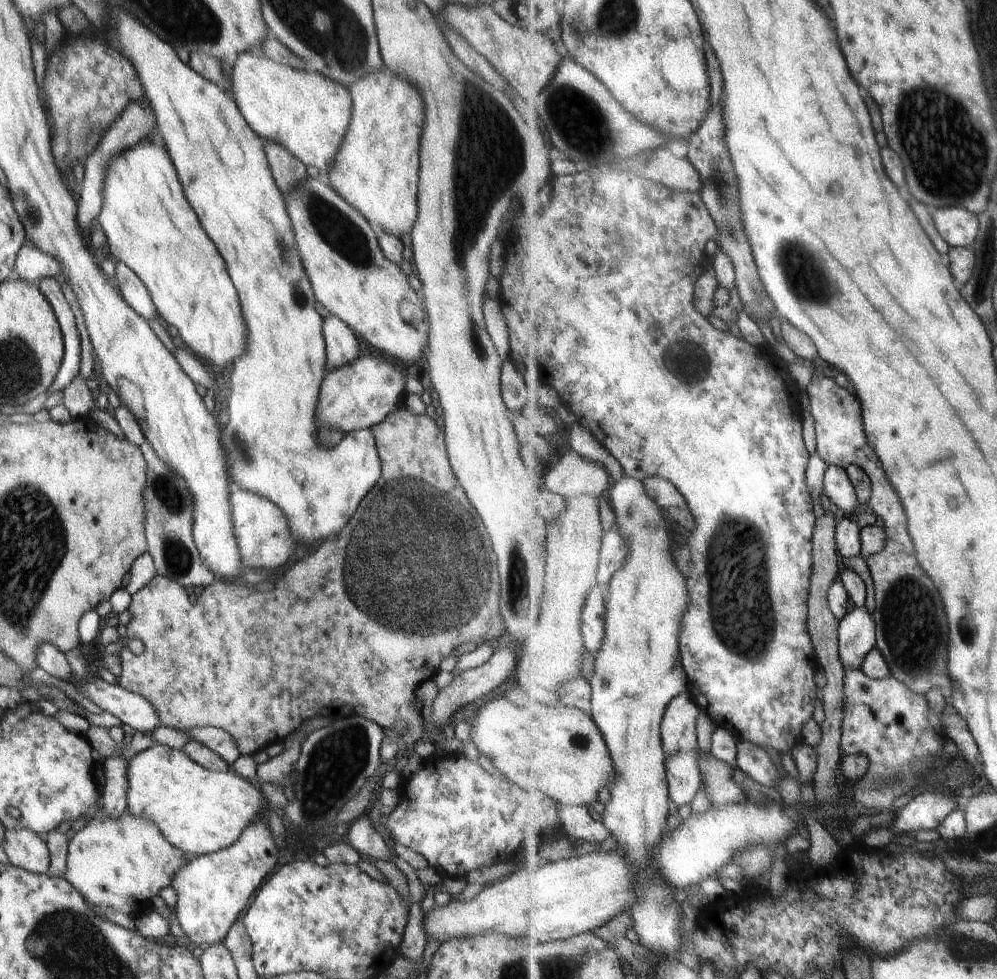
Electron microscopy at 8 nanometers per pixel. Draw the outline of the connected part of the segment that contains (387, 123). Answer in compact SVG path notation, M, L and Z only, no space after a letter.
M386 67L359 78L348 89L352 99L352 116L339 149L336 149L332 166L323 178L370 224L380 226L389 235L407 240L417 221L419 148L424 122L423 100L413 85L401 77L396 77Z

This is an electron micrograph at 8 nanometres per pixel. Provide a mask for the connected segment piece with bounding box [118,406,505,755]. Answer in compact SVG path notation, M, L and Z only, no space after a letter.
M402 406L394 408L380 424L372 426L371 429L375 434L377 453L381 460L380 480L362 498L356 512L348 520L348 526L344 526L344 530L336 538L322 542L314 554L294 564L286 574L288 578L286 576L280 578L273 590L260 591L241 581L240 584L236 584L238 581L226 582L216 578L212 584L204 587L196 604L192 604L183 586L157 574L142 590L131 595L129 611L133 617L127 626L127 637L142 640L145 648L141 655L134 655L125 642L124 649L118 655L122 663L122 674L118 678L118 684L123 689L143 696L151 702L162 725L186 731L196 726L216 726L228 730L227 733L232 736L242 755L253 755L274 742L284 742L293 731L313 717L324 715L335 720L358 715L375 722L383 729L392 730L396 722L404 720L408 724L408 732L400 737L400 742L414 747L426 738L421 712L417 709L417 702L414 701L416 686L422 681L433 678L439 670L440 662L448 658L448 655L460 644L464 642L475 642L477 645L498 644L500 640L504 640L505 626L499 611L501 582L497 569L497 556L494 554L481 516L478 516L476 509L464 494L450 466L443 429L436 424L433 416L414 415Z

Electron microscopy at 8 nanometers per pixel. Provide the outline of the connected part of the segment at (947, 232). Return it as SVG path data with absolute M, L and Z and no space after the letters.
M954 205L934 210L934 216L938 230L952 247L975 248L981 222L974 211Z

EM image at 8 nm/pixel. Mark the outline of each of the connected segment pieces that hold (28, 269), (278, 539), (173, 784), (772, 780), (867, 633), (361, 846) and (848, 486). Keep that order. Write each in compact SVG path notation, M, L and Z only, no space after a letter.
M22 245L15 260L16 278L27 283L38 282L44 277L54 277L61 285L66 281L62 273L60 263L49 254L42 252L39 248Z
M231 483L229 487L229 501L232 509L233 533L240 549L243 566L257 570L262 568L276 570L284 566L294 554L294 542L290 536L288 522L280 512L280 508L256 493L241 489L236 483Z
M158 744L137 753L128 759L127 777L127 809L137 817L148 817L164 838L189 858L231 847L241 837L243 830L257 818L257 814L266 818L266 800L259 786L240 778L231 769L224 772L208 770L196 764L182 749Z
M738 741L737 764L753 780L765 786L776 786L776 780L784 777L766 749L753 742Z
M856 606L841 621L841 657L848 669L862 669L868 654L878 645L878 630L873 614L866 606Z
M366 814L360 815L354 822L349 824L348 840L360 854L366 856L378 856L386 859L386 861L393 860L390 848L385 847L382 836L371 823Z
M829 465L824 477L826 494L841 512L858 513L863 505L858 500L858 490L852 484L846 466Z

